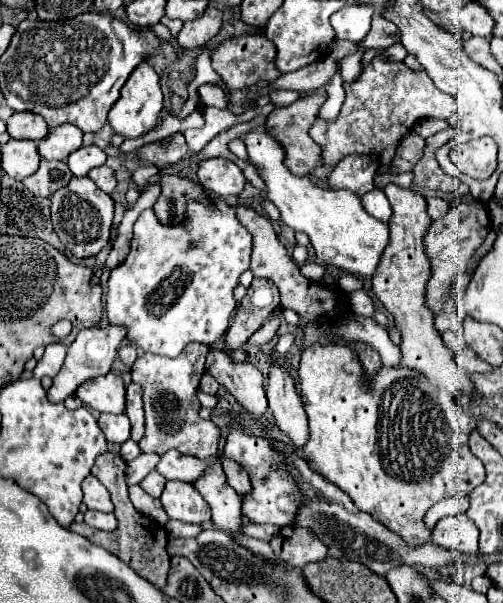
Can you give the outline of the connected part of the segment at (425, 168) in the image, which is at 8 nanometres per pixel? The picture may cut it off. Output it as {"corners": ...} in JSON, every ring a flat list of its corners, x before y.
{"corners":[[438,132,438,134,426,138,424,156,418,160,418,164,412,170,414,172,413,186,430,188,436,192,456,192,458,190,460,180,444,174,438,160,436,160,436,150,442,144,446,144,452,136,454,136,454,132]]}

